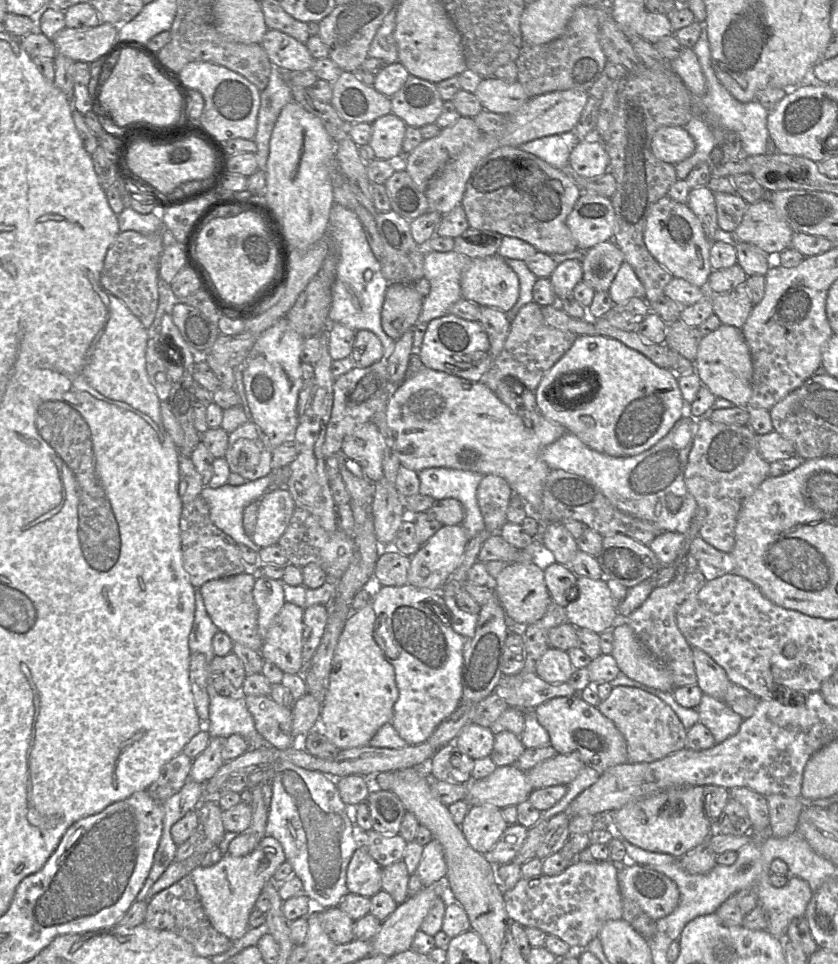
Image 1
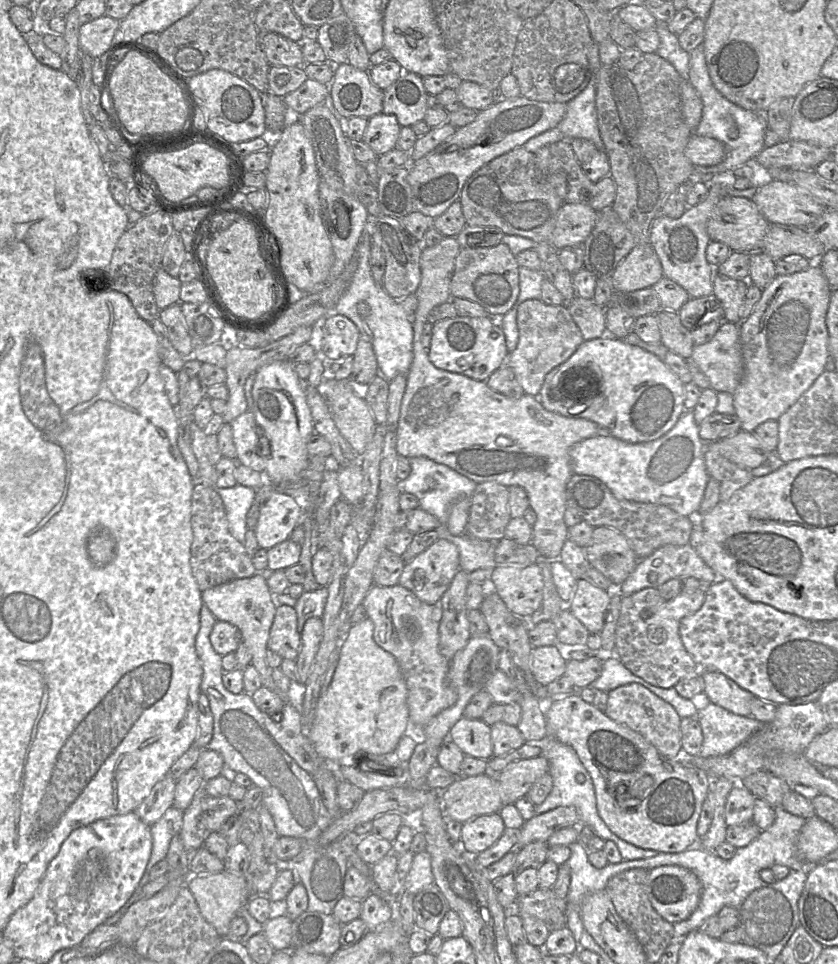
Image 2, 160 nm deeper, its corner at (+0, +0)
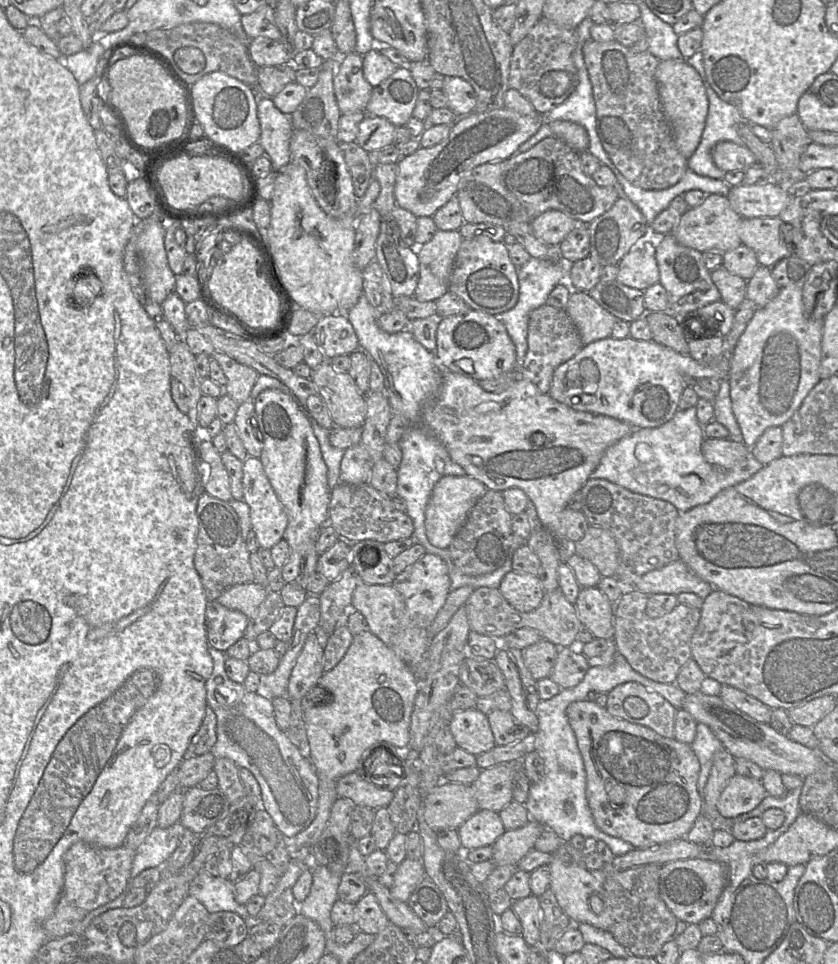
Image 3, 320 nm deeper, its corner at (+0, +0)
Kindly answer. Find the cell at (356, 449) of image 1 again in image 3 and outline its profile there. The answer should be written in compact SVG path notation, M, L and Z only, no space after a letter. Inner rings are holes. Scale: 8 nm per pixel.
M325 360L317 368L312 369L310 379L324 399L335 427L358 428L363 426L367 412L365 395L358 390L348 372L335 370L330 360Z

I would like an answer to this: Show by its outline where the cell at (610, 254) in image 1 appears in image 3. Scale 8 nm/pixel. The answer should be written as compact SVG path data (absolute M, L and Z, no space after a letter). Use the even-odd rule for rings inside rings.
M623 195L608 211L592 220L587 226L589 230L589 256L601 267L618 265L640 238L644 235L650 235L649 225L641 211Z

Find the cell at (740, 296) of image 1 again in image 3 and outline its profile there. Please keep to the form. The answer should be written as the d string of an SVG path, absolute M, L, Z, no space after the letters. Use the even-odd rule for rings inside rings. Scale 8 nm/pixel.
M722 265L711 271L711 279L721 294L721 301L730 308L737 310L747 301L745 279L729 272Z

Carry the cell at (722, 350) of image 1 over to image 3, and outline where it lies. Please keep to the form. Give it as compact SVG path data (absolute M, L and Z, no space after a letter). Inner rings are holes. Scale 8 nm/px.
M611 336L584 345L571 359L561 364L553 373L553 388L570 394L570 400L580 401L574 407L582 412L609 416L628 423L633 429L656 428L673 418L679 410L679 401L685 388L685 379L728 378L731 356L724 352L711 363L700 363L689 354L683 355L653 340L643 341L628 336L614 339Z

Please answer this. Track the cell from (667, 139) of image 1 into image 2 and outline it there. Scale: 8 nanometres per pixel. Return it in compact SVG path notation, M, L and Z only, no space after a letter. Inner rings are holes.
M692 134L685 148L685 156L695 166L714 166L726 155L726 146L715 138Z

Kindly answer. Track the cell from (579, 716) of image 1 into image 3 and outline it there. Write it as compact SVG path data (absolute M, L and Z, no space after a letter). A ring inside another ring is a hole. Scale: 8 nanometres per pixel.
M594 701L572 702L566 709L566 715L586 770L586 798L595 825L605 834L620 838L635 848L648 848L685 838L697 817L703 813L703 798L697 788L700 763L691 745L612 716L606 707Z

